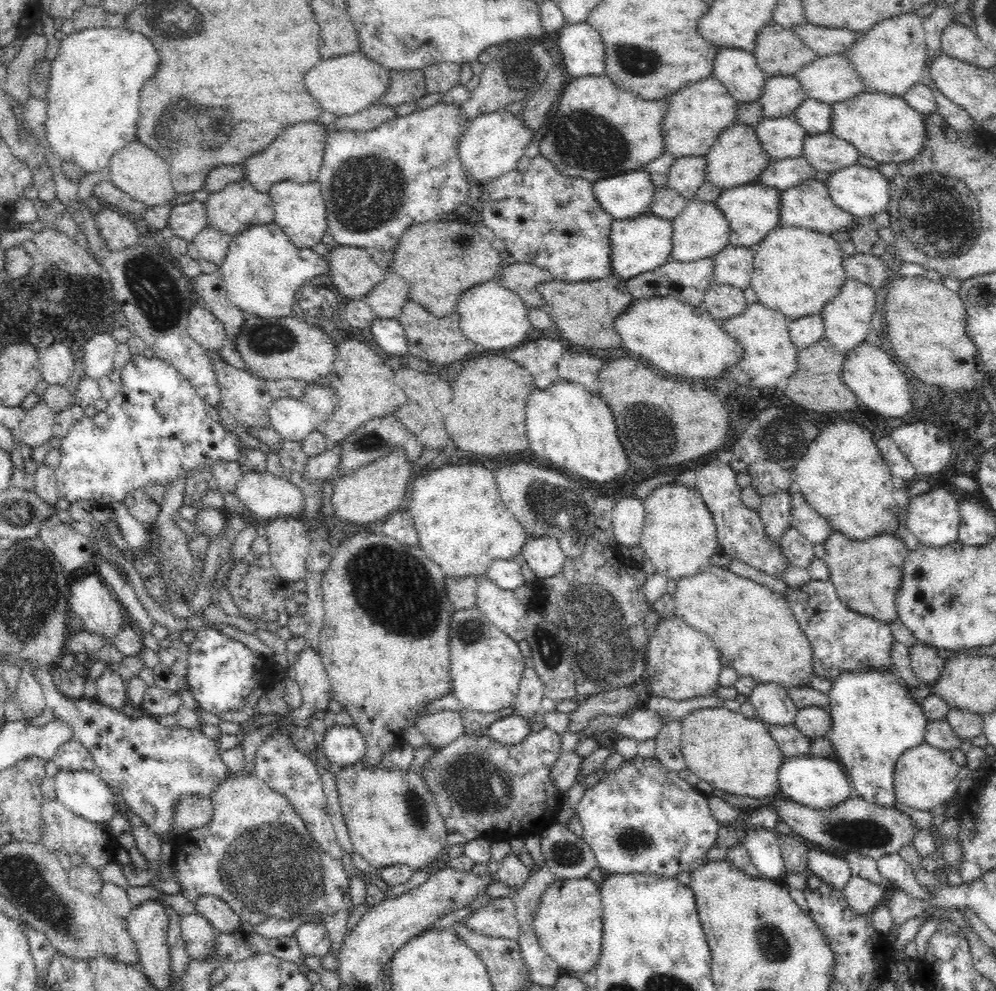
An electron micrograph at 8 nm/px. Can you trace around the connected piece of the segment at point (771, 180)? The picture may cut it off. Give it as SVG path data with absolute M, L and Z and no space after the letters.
M802 156L782 158L770 161L758 175L756 182L784 191L796 186L802 180L814 178L813 174L816 171L818 170L812 168Z

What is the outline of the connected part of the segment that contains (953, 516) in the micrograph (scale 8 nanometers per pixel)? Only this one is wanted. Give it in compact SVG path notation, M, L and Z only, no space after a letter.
M932 488L930 492L920 494L916 490L916 496L911 500L907 509L907 533L912 533L920 543L926 546L942 547L956 542L961 524L959 513L959 495L951 492L949 488Z

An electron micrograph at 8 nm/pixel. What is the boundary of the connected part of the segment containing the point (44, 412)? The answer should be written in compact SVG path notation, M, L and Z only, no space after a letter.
M36 403L25 412L16 434L22 443L31 446L32 449L44 445L53 437L55 417L56 415L46 403Z

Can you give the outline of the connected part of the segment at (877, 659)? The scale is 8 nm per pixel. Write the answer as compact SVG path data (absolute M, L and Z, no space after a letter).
M812 580L788 588L784 596L789 609L806 634L813 652L813 674L834 681L844 671L886 669L893 672L890 656L895 641L890 623L854 612L842 605L835 586L828 581Z

